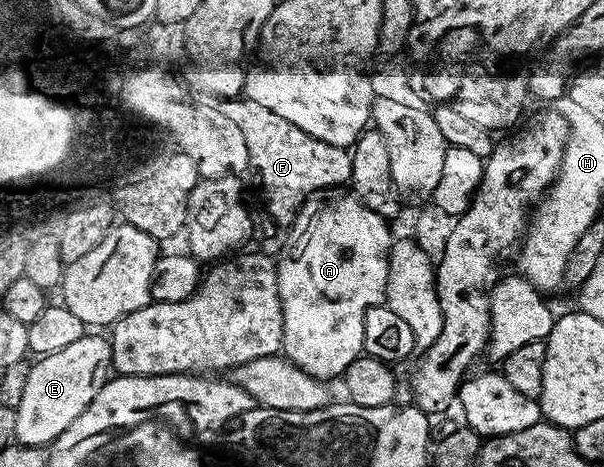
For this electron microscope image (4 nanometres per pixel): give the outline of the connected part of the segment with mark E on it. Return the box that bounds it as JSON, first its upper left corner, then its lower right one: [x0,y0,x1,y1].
[16,336,112,447]

